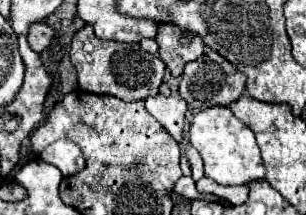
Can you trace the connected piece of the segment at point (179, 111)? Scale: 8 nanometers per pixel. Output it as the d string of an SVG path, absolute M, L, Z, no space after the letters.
M158 94L158 96L146 98L144 106L148 114L152 114L180 144L184 138L184 122L186 122L186 112L188 112L186 100L180 94L170 94L168 98Z

